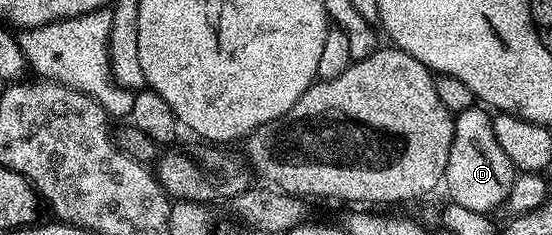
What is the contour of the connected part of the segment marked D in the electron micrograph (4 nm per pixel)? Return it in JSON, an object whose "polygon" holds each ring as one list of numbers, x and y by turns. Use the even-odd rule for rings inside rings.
{"polygon":[[478,105,454,115,453,140,449,148,449,164,445,168,445,190,451,193,450,201,473,212,490,215,499,205,511,197,511,189,517,177,515,165,505,156,497,136,493,136,492,115]]}

